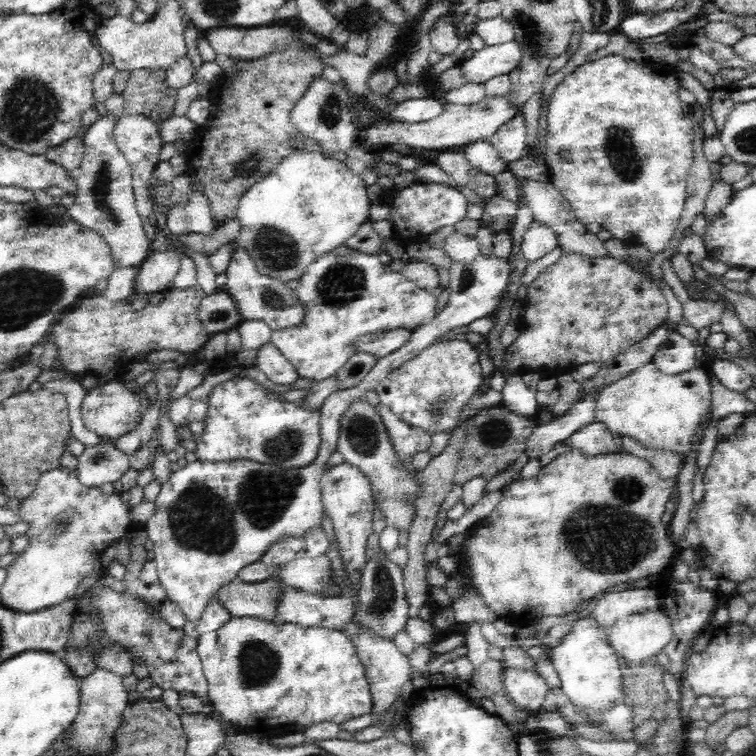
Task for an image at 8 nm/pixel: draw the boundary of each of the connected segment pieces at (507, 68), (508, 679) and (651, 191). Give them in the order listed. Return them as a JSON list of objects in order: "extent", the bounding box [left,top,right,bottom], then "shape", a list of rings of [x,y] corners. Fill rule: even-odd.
[{"extent":[458,41,521,84],"shape":[[[515,41],[494,46],[484,46],[474,52],[469,59],[463,59],[458,65],[461,77],[466,83],[484,84],[494,76],[512,72],[520,62],[521,46]]]},{"extent":[504,667,549,712],"shape":[[[505,667],[504,688],[511,703],[520,712],[540,710],[549,686],[536,671]]]},{"extent":[545,55,694,253],"shape":[[[607,55],[602,58],[598,58],[597,60],[592,60],[589,62],[585,62],[582,66],[577,66],[572,72],[568,73],[562,81],[556,86],[549,101],[547,102],[547,126],[546,130],[548,134],[546,136],[546,143],[547,143],[547,150],[545,154],[545,160],[548,165],[550,174],[551,174],[551,183],[563,194],[563,198],[570,204],[572,211],[576,215],[578,222],[581,222],[583,225],[590,224],[591,222],[598,222],[601,228],[607,230],[612,234],[612,238],[618,238],[618,240],[623,241],[624,243],[632,242],[634,244],[644,244],[648,250],[652,253],[662,253],[664,252],[668,246],[673,246],[677,235],[679,235],[678,231],[678,221],[680,220],[680,216],[682,216],[682,212],[684,210],[684,204],[687,200],[688,193],[687,193],[687,182],[690,168],[692,168],[694,163],[694,148],[692,145],[692,141],[694,139],[694,122],[692,122],[692,105],[689,105],[687,102],[684,102],[683,99],[679,97],[679,84],[678,80],[676,79],[675,66],[667,65],[666,63],[655,63],[650,61],[641,61],[635,60],[630,58],[622,57],[622,55]],[[562,152],[570,153],[570,158],[566,160]]]}]

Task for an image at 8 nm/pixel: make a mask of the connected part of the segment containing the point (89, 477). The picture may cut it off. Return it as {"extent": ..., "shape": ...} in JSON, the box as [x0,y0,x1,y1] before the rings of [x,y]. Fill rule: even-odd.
{"extent":[77,441,130,487],"shape":[[[112,441],[87,446],[77,459],[78,481],[86,487],[115,483],[130,468],[129,456]]]}

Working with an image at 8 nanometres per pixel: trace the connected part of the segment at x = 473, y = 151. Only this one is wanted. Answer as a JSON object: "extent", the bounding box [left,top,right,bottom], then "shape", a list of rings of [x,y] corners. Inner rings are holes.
{"extent":[464,141,506,175],"shape":[[[477,141],[464,145],[464,153],[474,169],[496,175],[506,171],[506,163],[489,141]]]}

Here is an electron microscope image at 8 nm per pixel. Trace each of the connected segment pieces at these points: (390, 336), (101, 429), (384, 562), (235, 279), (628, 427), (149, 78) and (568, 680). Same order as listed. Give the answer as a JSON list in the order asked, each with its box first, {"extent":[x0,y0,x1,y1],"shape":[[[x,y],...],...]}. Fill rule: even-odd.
[{"extent":[353,327,416,359],"shape":[[[392,327],[370,331],[353,340],[353,350],[358,353],[370,353],[381,359],[406,345],[414,330],[416,327]]]},{"extent":[81,378,150,438],"shape":[[[113,378],[105,383],[100,383],[91,391],[87,391],[81,404],[82,419],[88,430],[92,430],[102,437],[119,438],[141,424],[144,413],[150,404],[150,397],[146,395],[146,391],[137,395],[124,385],[122,378]]]},{"extent":[359,547,410,640],"shape":[[[379,547],[377,555],[367,560],[362,574],[362,590],[360,590],[359,622],[371,628],[377,636],[385,636],[394,640],[404,632],[408,622],[410,608],[405,597],[404,581],[400,566],[387,559],[390,552],[382,551]]]},{"extent":[224,245,304,331],"shape":[[[238,245],[233,250],[229,265],[225,272],[229,281],[224,290],[228,291],[236,302],[240,320],[261,320],[273,331],[284,330],[299,325],[303,321],[304,305],[297,297],[296,291],[288,288],[287,284],[282,281],[259,274],[256,263],[245,252],[242,245]]]},{"extent":[593,362,711,458],"shape":[[[648,362],[600,390],[593,408],[594,420],[606,424],[614,435],[634,438],[646,448],[677,452],[684,458],[692,448],[702,420],[706,418],[708,410],[711,410],[711,388],[710,373],[703,365],[699,364],[692,370],[672,375],[664,374],[654,362]]]},{"extent":[121,67,177,122],"shape":[[[138,67],[129,71],[125,88],[121,91],[124,97],[124,114],[144,115],[153,121],[160,122],[174,114],[177,90],[165,82],[166,71],[162,67]]]},{"extent":[551,613,633,734],"shape":[[[584,613],[573,623],[570,632],[561,638],[562,642],[552,649],[551,660],[560,677],[561,692],[574,702],[574,706],[588,718],[600,720],[600,724],[606,726],[606,732],[620,734],[626,722],[630,722],[633,710],[623,690],[623,661],[606,643],[605,628],[596,625]]]}]

